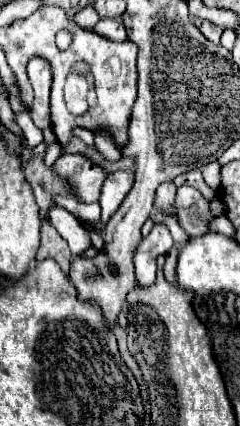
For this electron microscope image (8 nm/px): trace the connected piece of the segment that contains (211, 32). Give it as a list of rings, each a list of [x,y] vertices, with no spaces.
[[[197,18],[197,20],[195,20],[195,26],[201,30],[201,34],[203,34],[207,40],[211,40],[213,44],[217,44],[217,42],[219,42],[219,36],[221,36],[223,28],[215,26],[215,24],[213,24],[213,22],[209,22],[209,20],[201,20],[201,18]]]

